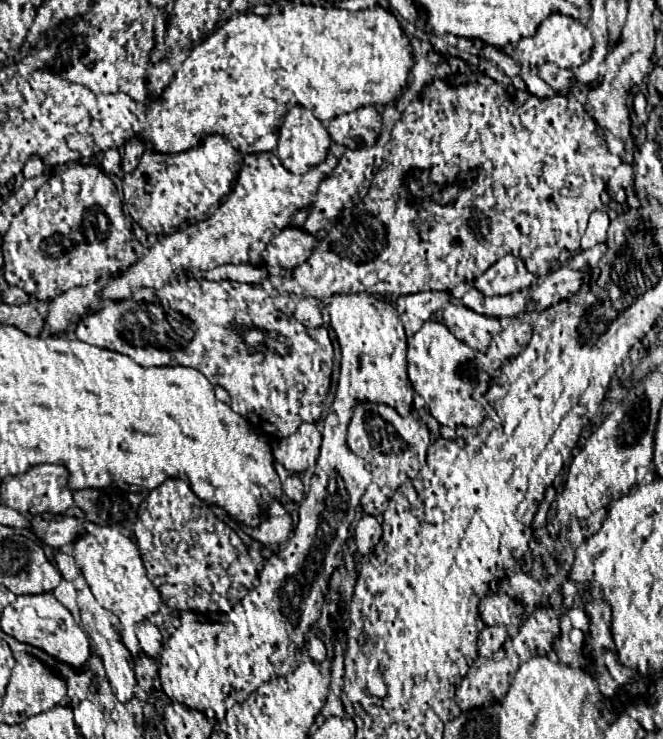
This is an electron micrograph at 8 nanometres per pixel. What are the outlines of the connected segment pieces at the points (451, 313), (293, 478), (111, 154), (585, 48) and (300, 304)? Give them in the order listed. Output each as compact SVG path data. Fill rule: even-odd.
M445 305L443 317L447 329L451 329L455 337L471 345L471 349L485 349L491 343L491 339L499 333L497 317L475 313L463 305Z
M281 463L275 465L275 471L277 471L279 479L281 479L283 493L285 493L291 501L299 501L299 475L289 473Z
M111 147L105 151L105 157L103 157L103 171L109 173L109 175L119 175L121 173L121 151Z
M549 15L537 29L535 35L531 37L523 37L519 39L519 43L515 45L517 49L517 61L519 61L519 67L521 71L537 71L537 67L541 67L543 63L555 63L559 67L579 67L587 55L589 55L589 49L593 45L593 39L591 39L591 33L589 33L589 25L587 21L581 21L581 19L573 19L569 15Z
M299 299L293 311L293 319L299 321L301 325L307 327L321 327L323 325L323 315L321 309L313 299Z

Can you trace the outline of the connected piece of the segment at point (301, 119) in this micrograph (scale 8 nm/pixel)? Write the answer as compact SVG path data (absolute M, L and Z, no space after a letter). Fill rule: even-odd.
M295 105L285 115L275 153L289 173L303 175L325 161L325 147L329 149L329 145L331 141L323 123L319 123L305 107Z

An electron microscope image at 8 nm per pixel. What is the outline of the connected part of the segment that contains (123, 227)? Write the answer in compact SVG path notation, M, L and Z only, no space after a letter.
M69 165L65 167L65 181L61 177L51 177L45 187L37 191L31 203L15 217L5 233L5 267L3 277L9 285L17 285L27 295L39 301L49 301L61 291L99 281L103 277L117 275L123 267L135 261L135 253L127 247L129 221L121 211L121 197L115 191L111 179L97 167L91 165Z

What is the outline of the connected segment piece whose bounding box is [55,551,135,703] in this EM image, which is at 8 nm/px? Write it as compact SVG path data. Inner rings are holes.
M57 551L57 553L55 553L55 565L57 565L59 575L61 575L65 581L71 581L71 583L75 585L75 589L79 591L81 621L83 621L85 633L87 633L87 637L91 639L91 643L101 649L101 651L97 651L97 655L99 655L101 661L103 661L103 669L105 669L105 675L107 675L107 679L109 679L109 685L111 685L113 695L115 695L121 703L129 701L129 699L133 697L133 689L135 689L135 673L133 673L131 655L129 655L129 651L125 649L125 645L123 645L123 641L121 641L121 629L119 629L117 617L115 617L111 611L107 611L107 609L93 597L89 585L87 585L85 579L83 579L81 569L77 567L77 563L75 563L75 559L73 559L71 555L67 555L67 553L63 553L63 551Z

